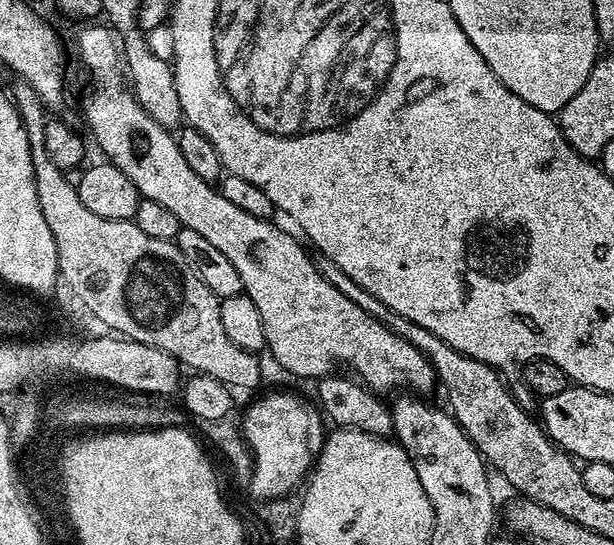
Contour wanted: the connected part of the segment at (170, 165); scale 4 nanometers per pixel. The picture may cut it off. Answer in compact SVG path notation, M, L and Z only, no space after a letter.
M87 23L82 26L83 30L80 31L79 34L75 37L75 49L77 52L79 52L79 57L81 60L83 60L83 65L85 68L87 68L87 73L89 76L91 76L91 90L88 91L87 94L83 97L83 117L85 120L87 120L87 125L89 128L91 128L91 137L90 140L93 142L95 140L95 145L97 148L100 149L101 152L104 153L106 160L110 162L110 164L115 165L118 167L121 171L125 171L125 175L129 175L129 179L133 183L133 187L137 187L137 191L139 192L140 198L144 201L152 201L153 203L162 203L166 209L169 211L173 211L173 215L177 215L177 219L179 220L180 226L185 229L192 229L193 231L197 231L197 235L205 235L205 239L209 239L209 243L213 243L213 247L217 247L217 251L221 251L221 255L225 255L225 259L229 259L229 263L233 263L234 269L237 271L237 275L241 275L241 283L243 284L243 292L247 294L247 297L249 299L253 299L253 303L257 306L257 312L261 314L261 327L265 327L265 339L267 340L265 349L266 352L271 352L271 357L273 360L276 361L277 364L280 365L281 368L284 369L287 373L292 373L295 377L315 377L314 379L322 379L328 375L334 374L336 372L335 369L338 367L338 365L344 365L344 370L350 371L358 380L362 381L364 385L367 386L368 389L371 390L372 393L376 395L384 395L383 393L391 393L394 391L394 389L412 389L412 394L415 395L423 395L419 393L427 393L430 391L431 388L436 388L437 385L437 378L435 375L435 368L431 365L430 361L428 361L427 356L425 356L421 351L417 351L417 347L413 347L413 343L409 343L405 339L401 339L401 335L397 335L395 332L393 332L392 329L389 327L385 327L382 323L380 323L377 319L373 319L373 315L369 315L369 311L361 311L361 307L357 307L357 303L353 303L353 299L349 299L349 295L341 295L341 291L337 291L337 287L333 287L333 283L329 283L329 279L325 279L321 275L321 271L319 270L319 266L317 264L316 258L313 256L310 257L309 254L306 253L305 250L303 250L304 242L300 240L298 236L297 238L294 237L291 233L286 233L285 230L282 229L281 226L275 225L276 222L274 220L270 221L262 221L261 219L257 219L257 215L249 215L249 211L241 211L241 207L236 207L234 203L229 203L229 199L225 199L225 195L218 189L216 186L210 185L209 183L205 183L205 179L197 179L197 174L195 174L190 168L189 163L185 163L185 155L181 155L181 151L179 150L179 143L178 140L168 130L163 129L161 127L161 123L153 123L153 119L149 119L149 115L145 115L145 111L141 107L141 103L137 103L137 99L135 98L135 94L131 92L128 82L125 80L125 69L124 66L121 64L121 49L120 46L117 44L117 37L114 32L106 24L103 25L95 25L99 23Z

